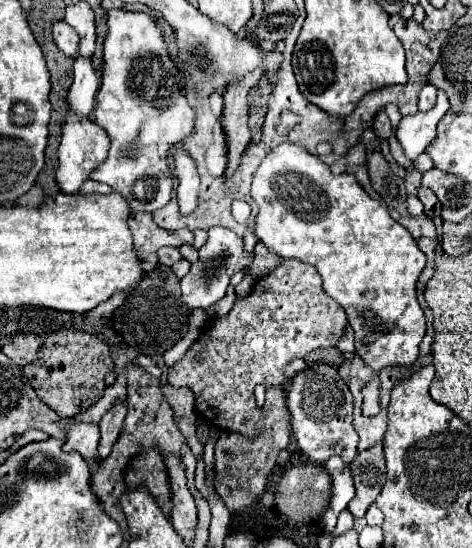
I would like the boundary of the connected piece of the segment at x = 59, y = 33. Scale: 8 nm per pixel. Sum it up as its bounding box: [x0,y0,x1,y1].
[53,20,79,58]

